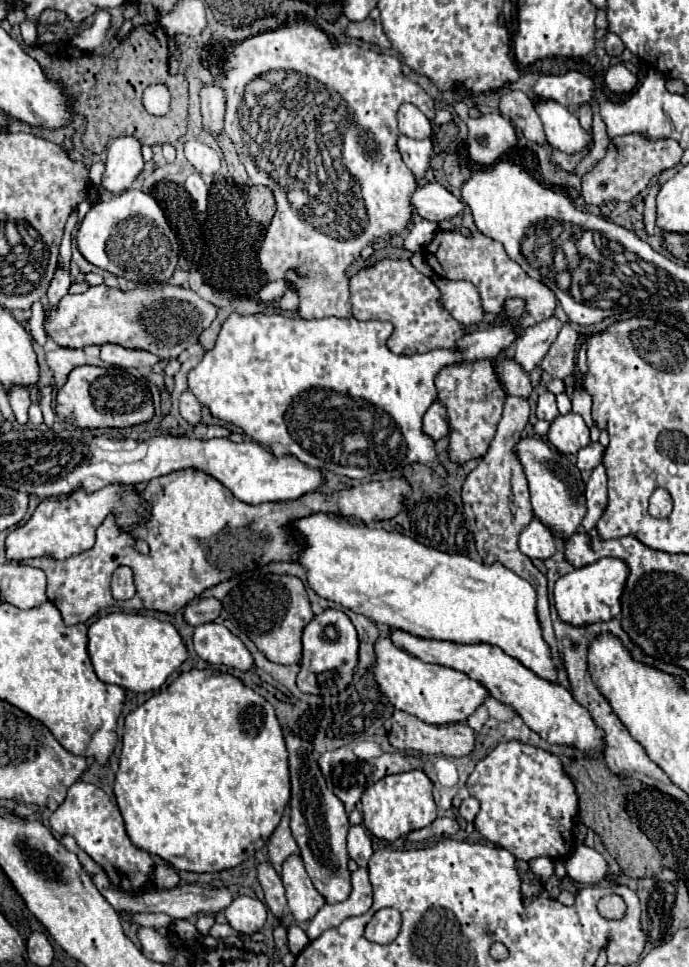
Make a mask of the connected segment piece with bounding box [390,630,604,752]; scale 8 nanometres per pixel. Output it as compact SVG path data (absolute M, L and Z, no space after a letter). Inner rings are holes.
M392 630L390 638L398 648L420 658L422 662L432 662L432 664L454 668L458 672L464 672L472 680L480 682L490 692L490 696L494 696L502 704L510 706L526 722L526 726L532 728L534 732L538 732L544 740L548 740L552 744L576 746L586 752L594 752L594 750L600 752L604 748L604 740L602 740L604 732L594 724L588 710L582 708L572 698L568 688L538 678L532 670L524 668L516 658L504 654L498 646L438 642L438 640L416 638L416 636L400 632L400 630Z

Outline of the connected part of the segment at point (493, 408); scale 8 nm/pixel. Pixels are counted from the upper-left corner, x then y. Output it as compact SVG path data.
M490 360L478 362L458 362L454 366L444 366L434 378L438 396L436 402L446 406L446 416L450 424L448 432L448 458L454 464L464 464L482 458L496 434L496 426L502 418L504 390L496 378Z

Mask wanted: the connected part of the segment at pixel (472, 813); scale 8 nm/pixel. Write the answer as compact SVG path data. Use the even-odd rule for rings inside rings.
M468 796L462 804L460 804L460 814L468 820L468 822L472 822L474 818L476 818L476 814L478 814L478 810L480 810L480 802L474 798L474 796Z

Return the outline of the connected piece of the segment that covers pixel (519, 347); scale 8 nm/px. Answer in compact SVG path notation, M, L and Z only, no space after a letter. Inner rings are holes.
M552 316L546 322L528 326L522 336L516 342L516 354L514 360L526 370L530 372L534 366L538 366L544 358L544 354L548 352L550 344L554 342L554 338L558 336L558 330L562 328L562 322Z

